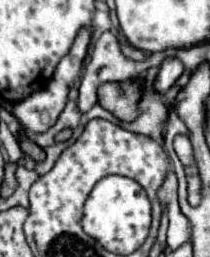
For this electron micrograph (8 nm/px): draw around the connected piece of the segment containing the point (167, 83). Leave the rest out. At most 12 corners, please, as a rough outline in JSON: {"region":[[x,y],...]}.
{"region":[[165,60],[153,90],[165,94],[177,82],[183,64]]}

